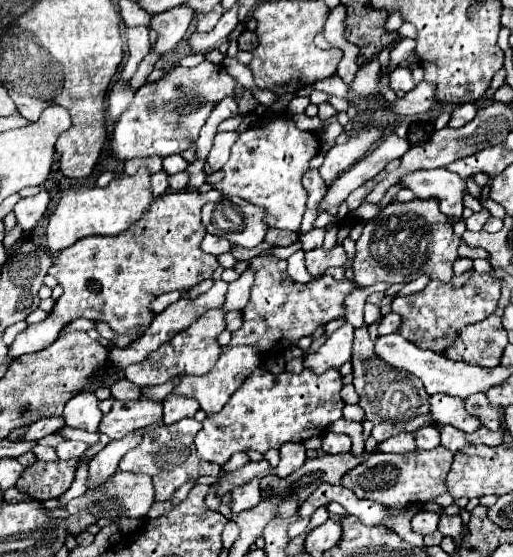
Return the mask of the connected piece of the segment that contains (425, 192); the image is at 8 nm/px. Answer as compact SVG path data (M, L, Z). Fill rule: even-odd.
M446 168L418 170L402 178L402 184L410 188L416 198L434 198L440 202L440 210L446 216L462 216L462 198L466 190L466 180Z

